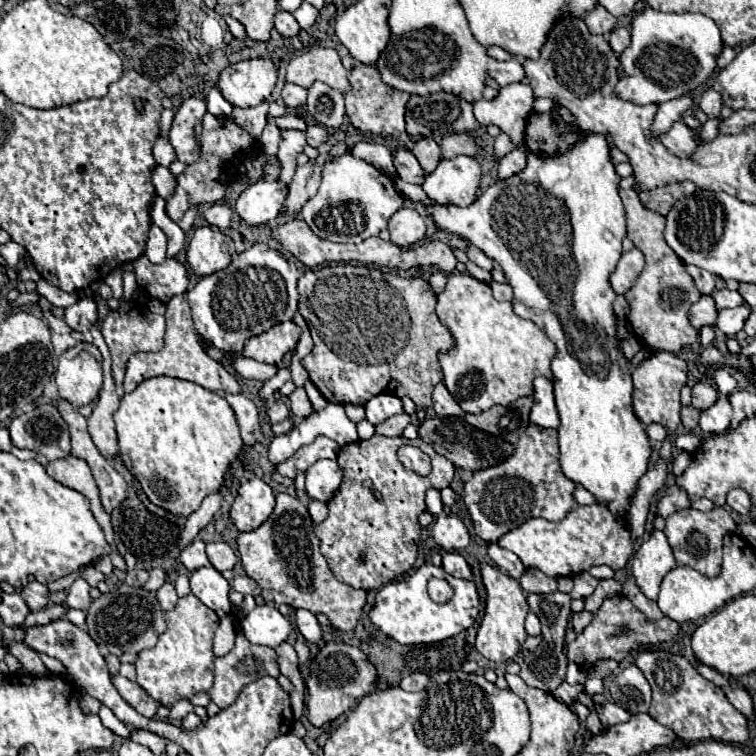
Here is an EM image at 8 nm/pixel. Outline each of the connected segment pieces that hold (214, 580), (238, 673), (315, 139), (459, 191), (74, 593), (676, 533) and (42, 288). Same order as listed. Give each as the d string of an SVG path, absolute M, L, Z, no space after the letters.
M202 567L194 571L190 575L190 589L206 607L216 611L218 617L226 617L230 613L230 585L214 567Z
M234 619L234 627L236 627L236 645L234 645L234 649L232 649L228 655L224 655L224 657L216 657L216 659L214 659L214 685L212 685L212 689L210 689L210 697L212 697L212 701L214 701L220 709L230 707L230 705L238 699L238 695L240 695L240 691L244 689L244 685L256 681L258 677L262 677L262 675L278 677L278 675L280 675L274 649L252 645L252 643L244 637L238 619Z
M308 125L306 137L308 137L308 145L320 147L324 141L328 141L328 131L322 125Z
M462 155L452 161L442 159L436 171L424 179L422 189L436 203L468 207L478 197L480 179L480 163L474 157Z
M76 579L68 591L68 599L66 603L74 609L82 609L88 611L88 607L92 605L92 597L90 597L90 585L84 579Z
M714 507L710 513L702 513L696 509L674 511L666 519L664 533L668 537L668 543L674 551L678 565L688 565L692 569L698 569L706 577L714 577L718 575L718 569L722 565L722 537L726 533L732 533L734 529L736 529L736 523L730 517L730 513L722 507Z
M38 281L38 289L36 289L42 297L46 297L54 307L70 307L74 305L74 301L78 301L76 293L66 293L54 285L50 285L48 281Z

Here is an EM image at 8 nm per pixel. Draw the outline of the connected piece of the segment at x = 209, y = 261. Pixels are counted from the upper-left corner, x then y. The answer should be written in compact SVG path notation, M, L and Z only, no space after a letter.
M198 227L186 249L186 261L190 269L204 277L230 265L234 255L234 241L220 233L216 227Z

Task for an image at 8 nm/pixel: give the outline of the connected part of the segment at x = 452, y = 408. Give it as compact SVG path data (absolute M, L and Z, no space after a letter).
M438 383L436 385L436 389L434 389L434 411L436 411L436 415L440 415L440 417L446 417L446 415L462 415L462 409L460 409L460 405L452 399L452 395L448 393L448 389L446 389L446 385L444 383Z

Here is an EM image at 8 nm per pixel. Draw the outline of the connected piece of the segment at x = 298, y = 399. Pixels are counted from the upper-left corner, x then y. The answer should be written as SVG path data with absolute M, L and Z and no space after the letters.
M294 393L292 395L292 399L290 399L290 409L292 409L292 413L294 413L294 417L298 417L298 419L304 419L304 417L308 417L314 409L312 409L312 403L310 403L310 399L302 393Z

